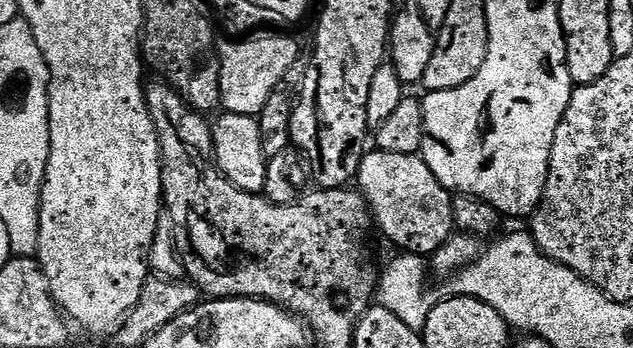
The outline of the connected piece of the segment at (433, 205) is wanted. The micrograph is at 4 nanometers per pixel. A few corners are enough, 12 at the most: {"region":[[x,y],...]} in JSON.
{"region":[[369,150],[355,182],[401,252],[454,234],[453,196],[419,154]]}

